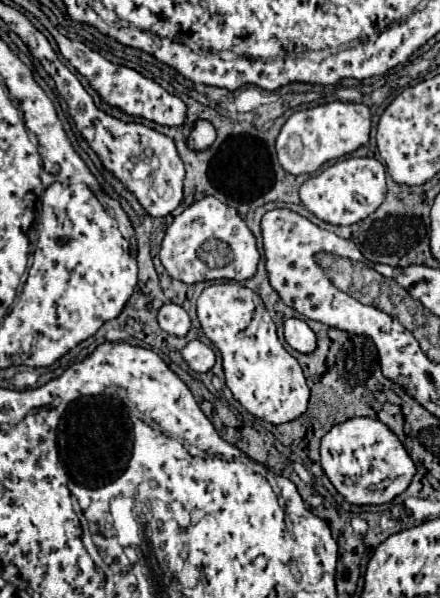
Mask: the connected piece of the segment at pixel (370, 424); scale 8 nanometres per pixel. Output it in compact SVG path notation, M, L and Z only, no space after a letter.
M353 417L335 425L321 441L321 465L335 489L355 505L383 505L401 495L417 467L399 437L379 419Z

